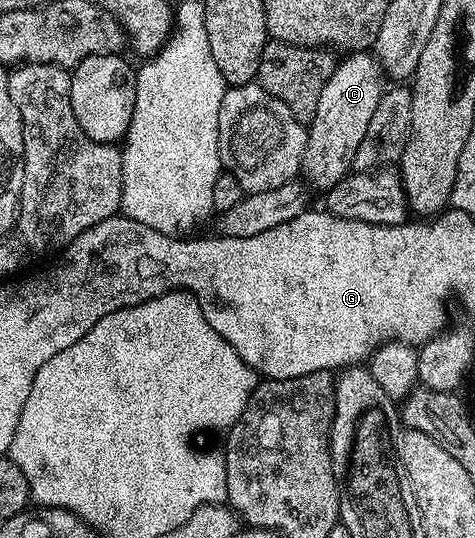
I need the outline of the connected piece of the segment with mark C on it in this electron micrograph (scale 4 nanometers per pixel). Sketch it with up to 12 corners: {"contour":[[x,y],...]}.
{"contour":[[351,52],[321,88],[301,174],[320,192],[352,173],[385,91]]}

